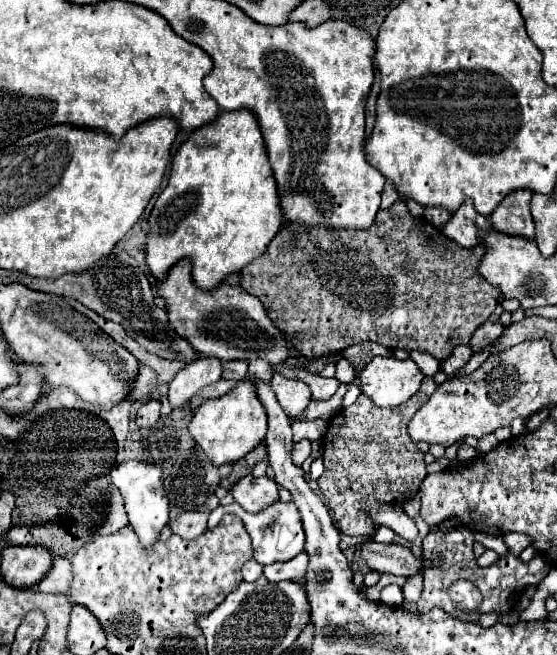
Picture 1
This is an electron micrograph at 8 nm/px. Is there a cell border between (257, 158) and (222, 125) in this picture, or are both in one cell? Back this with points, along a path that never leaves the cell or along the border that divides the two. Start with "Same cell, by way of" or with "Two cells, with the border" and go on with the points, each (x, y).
Same cell, by way of (252, 161)

